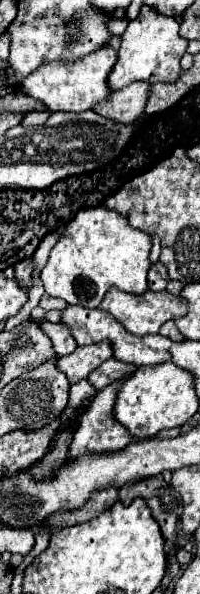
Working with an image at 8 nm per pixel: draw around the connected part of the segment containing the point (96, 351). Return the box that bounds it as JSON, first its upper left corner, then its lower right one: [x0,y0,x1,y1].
[55,341,113,383]

